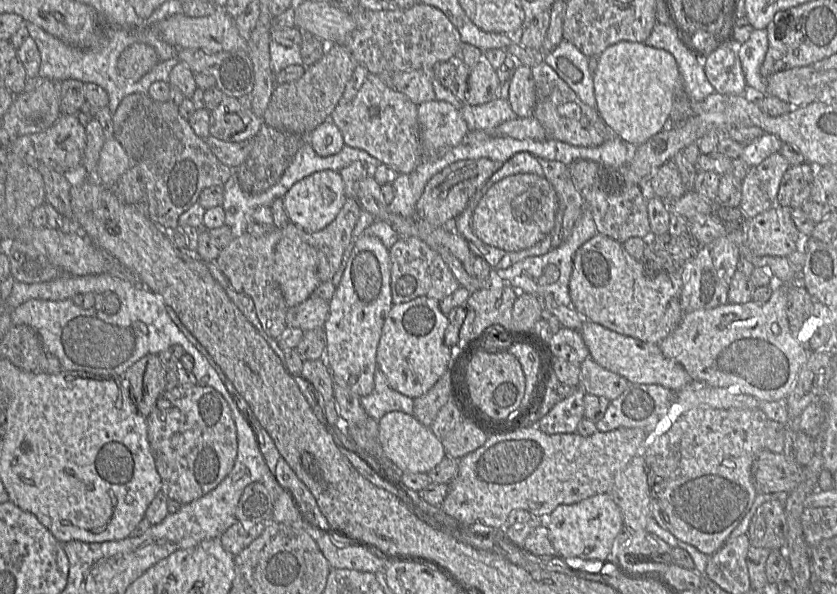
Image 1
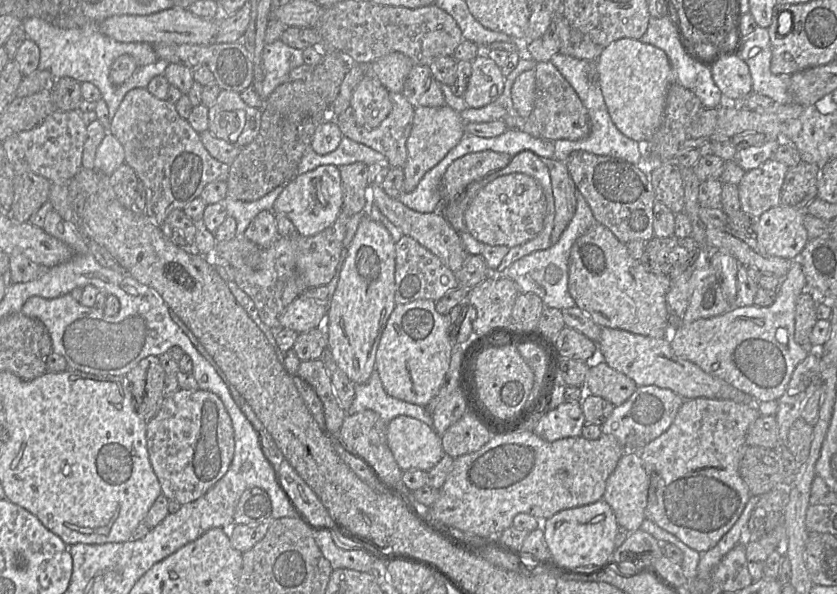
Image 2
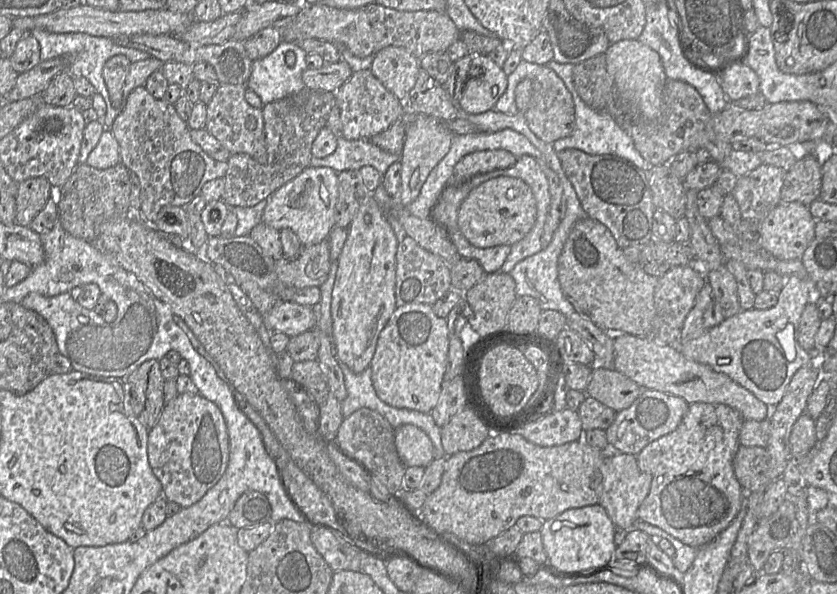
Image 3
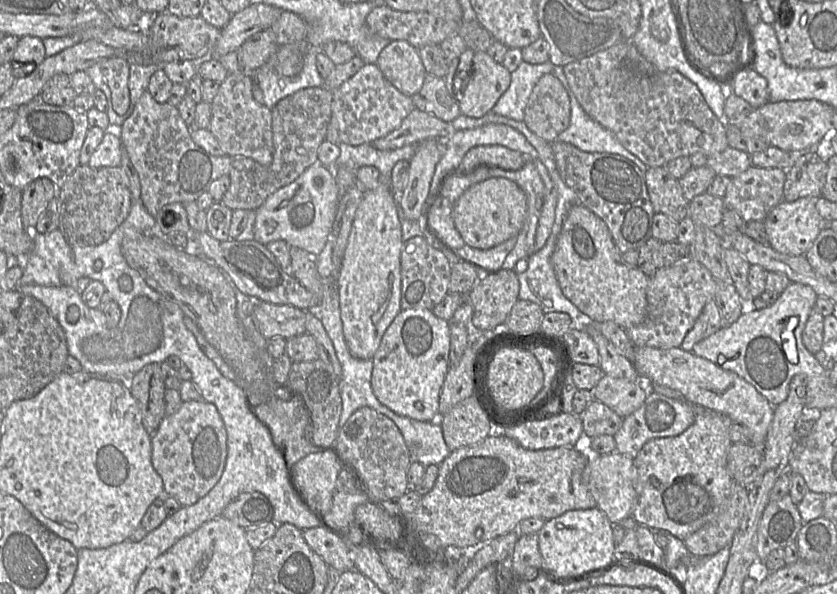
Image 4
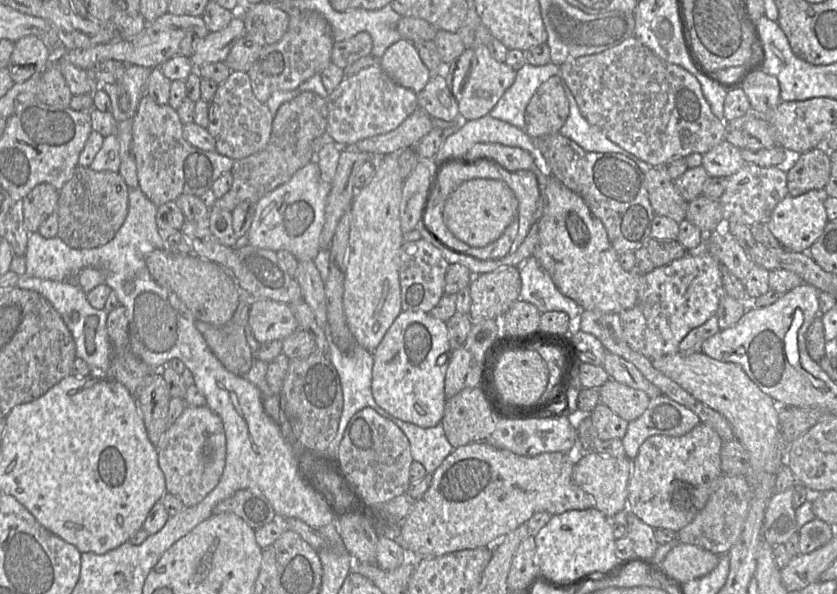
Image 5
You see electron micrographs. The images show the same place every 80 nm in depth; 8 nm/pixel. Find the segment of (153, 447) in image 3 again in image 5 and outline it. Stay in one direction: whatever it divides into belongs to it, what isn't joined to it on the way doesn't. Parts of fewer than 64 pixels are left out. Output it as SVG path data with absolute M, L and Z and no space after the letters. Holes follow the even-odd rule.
M186 405L155 446L158 465L165 477L166 492L178 497L184 507L202 501L218 484L226 460L226 438L221 418L208 406Z

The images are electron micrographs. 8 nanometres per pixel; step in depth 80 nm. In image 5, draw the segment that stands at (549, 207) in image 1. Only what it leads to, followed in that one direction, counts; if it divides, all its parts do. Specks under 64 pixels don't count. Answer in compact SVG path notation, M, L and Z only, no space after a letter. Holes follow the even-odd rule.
M473 179L461 184L447 199L443 220L451 233L473 248L486 247L501 237L506 228L518 218L518 200L512 189L501 180Z

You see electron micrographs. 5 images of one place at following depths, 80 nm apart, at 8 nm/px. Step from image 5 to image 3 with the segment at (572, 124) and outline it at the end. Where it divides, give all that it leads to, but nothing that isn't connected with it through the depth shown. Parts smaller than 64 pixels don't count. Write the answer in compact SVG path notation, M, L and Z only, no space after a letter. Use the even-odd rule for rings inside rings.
M552 60L549 67L563 80L565 86L572 95L575 106L576 126L569 137L553 142L556 152L566 149L578 149L590 155L616 155L633 162L637 167L647 171L648 166L644 158L634 146L632 137L620 126L607 112L598 112L587 106L577 93L573 81L573 69L575 64L562 64Z

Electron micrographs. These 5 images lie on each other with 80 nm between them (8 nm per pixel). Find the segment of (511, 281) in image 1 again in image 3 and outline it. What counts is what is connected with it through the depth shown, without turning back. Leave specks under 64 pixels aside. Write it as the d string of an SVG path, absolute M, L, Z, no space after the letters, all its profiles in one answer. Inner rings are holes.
M558 177L562 183L566 200L566 212L564 218L555 231L547 248L517 263L509 274L515 281L517 298L522 296L533 297L538 301L542 311L558 311L568 317L576 311L574 306L564 297L561 290L558 275L558 259L575 224L579 220L588 217L588 215L584 211L575 188L569 181L568 177Z

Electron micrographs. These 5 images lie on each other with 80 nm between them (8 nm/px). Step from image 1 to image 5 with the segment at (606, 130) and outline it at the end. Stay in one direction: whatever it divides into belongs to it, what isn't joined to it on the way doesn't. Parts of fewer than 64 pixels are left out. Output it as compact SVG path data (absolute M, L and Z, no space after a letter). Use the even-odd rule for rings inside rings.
M552 76L538 87L526 108L525 132L532 139L556 134L566 123L569 113L562 78Z

